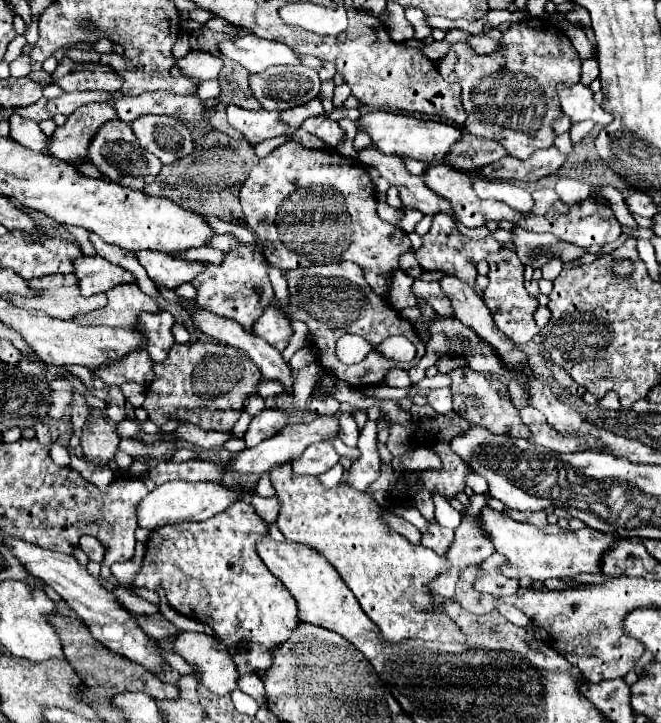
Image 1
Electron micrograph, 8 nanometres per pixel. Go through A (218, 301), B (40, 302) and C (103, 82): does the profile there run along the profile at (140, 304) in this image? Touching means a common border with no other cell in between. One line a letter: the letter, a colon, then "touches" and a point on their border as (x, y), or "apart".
A: apart
B: touches (96, 309)
C: apart

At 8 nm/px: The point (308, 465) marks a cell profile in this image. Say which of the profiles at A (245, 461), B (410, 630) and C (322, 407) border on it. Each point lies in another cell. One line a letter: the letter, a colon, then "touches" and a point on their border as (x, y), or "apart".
A: touches (309, 446)
B: touches (299, 474)
C: apart

